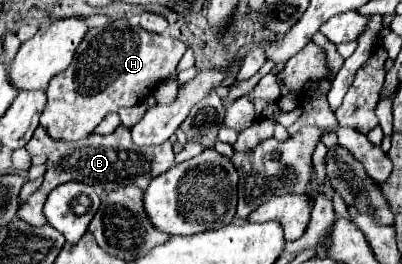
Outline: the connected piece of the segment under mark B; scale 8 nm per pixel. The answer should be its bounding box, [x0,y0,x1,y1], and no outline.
[18,124,174,226]

